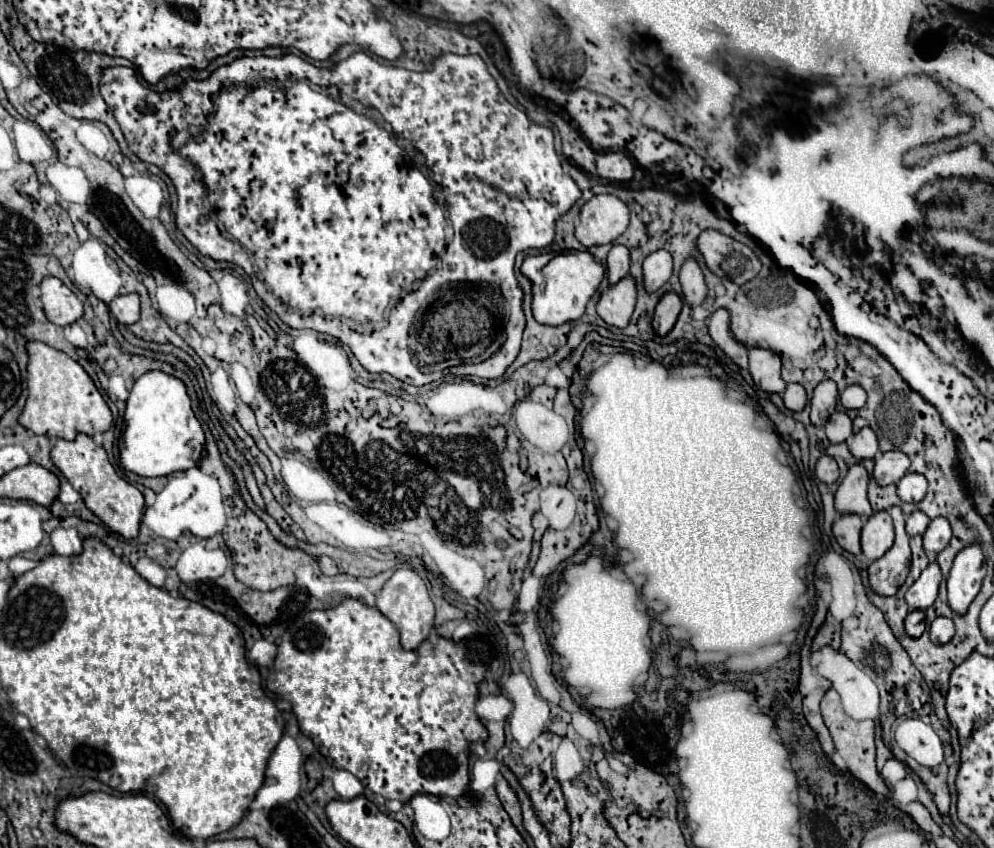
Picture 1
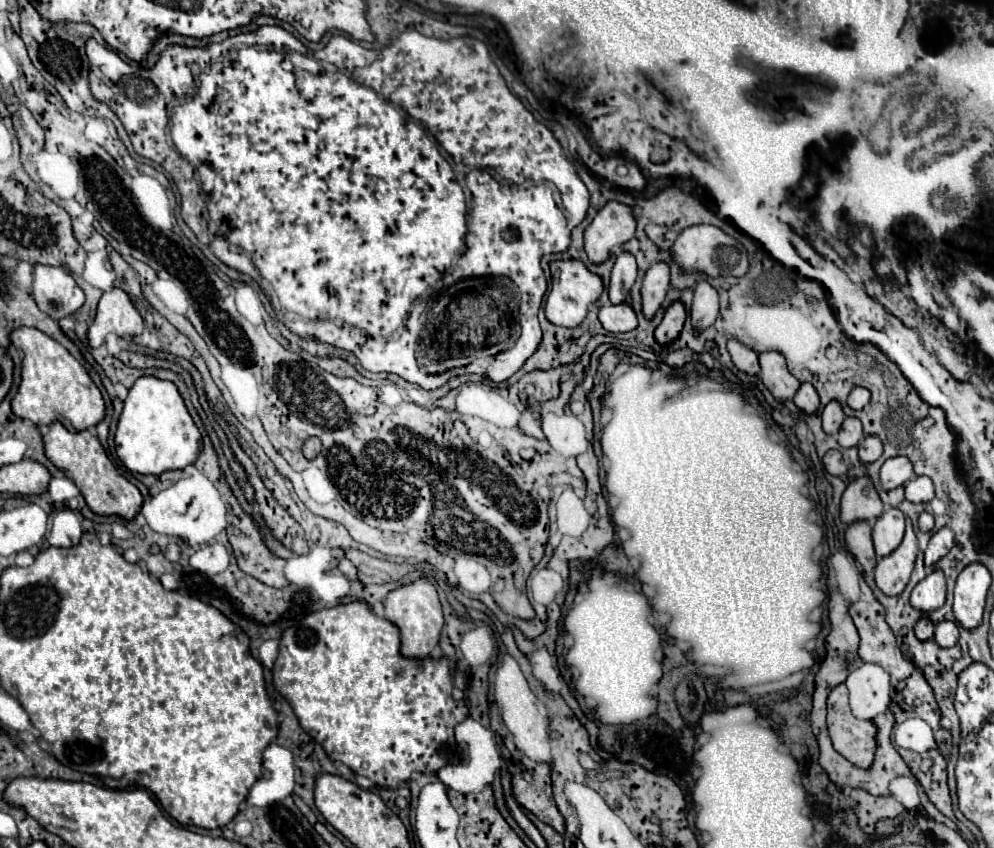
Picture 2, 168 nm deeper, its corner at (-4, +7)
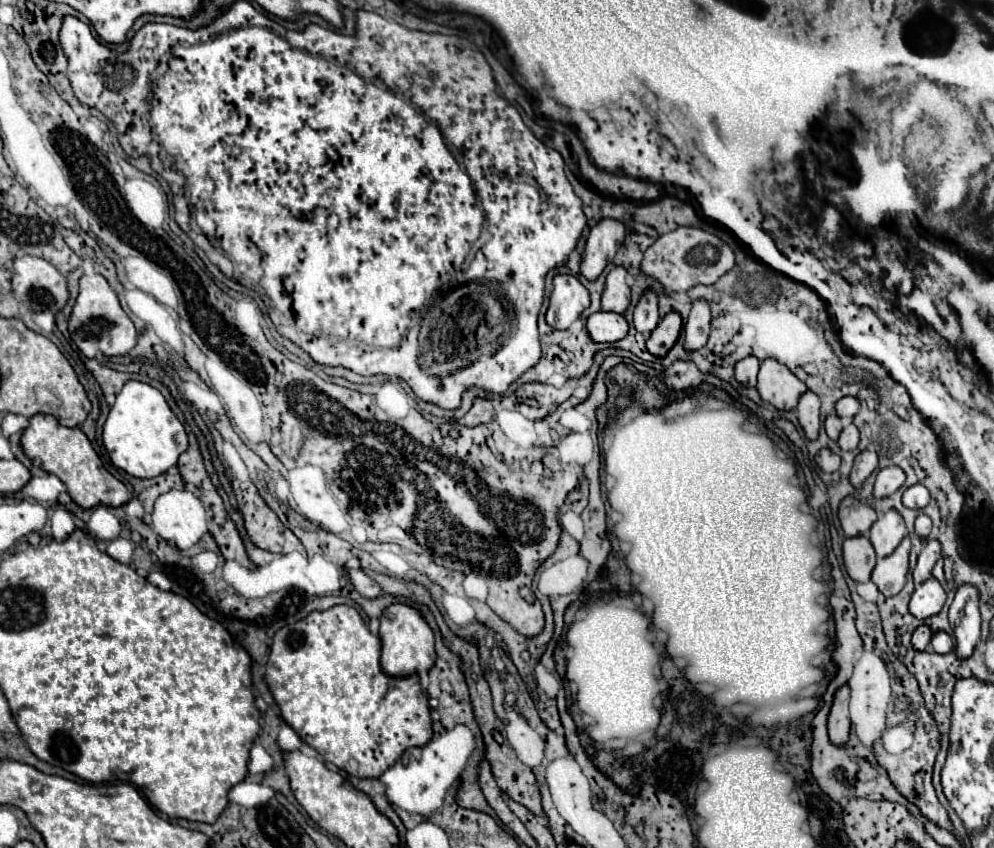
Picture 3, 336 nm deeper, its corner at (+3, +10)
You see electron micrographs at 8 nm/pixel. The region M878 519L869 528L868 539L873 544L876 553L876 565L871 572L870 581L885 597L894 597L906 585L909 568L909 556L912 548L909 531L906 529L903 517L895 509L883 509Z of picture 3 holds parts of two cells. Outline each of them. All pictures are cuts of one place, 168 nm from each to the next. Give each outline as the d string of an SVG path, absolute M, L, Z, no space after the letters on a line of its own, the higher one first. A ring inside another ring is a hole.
M883 509L869 528L868 539L873 544L876 560L891 555L904 537L909 535L903 517L895 509Z
M909 535L899 543L895 551L884 559L876 560L870 581L885 597L894 597L906 585L909 568L909 556L912 545Z

